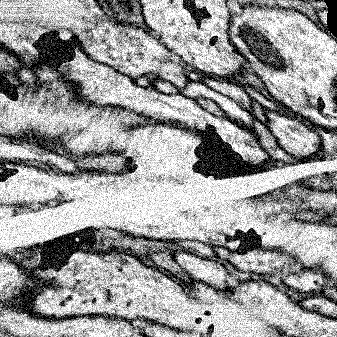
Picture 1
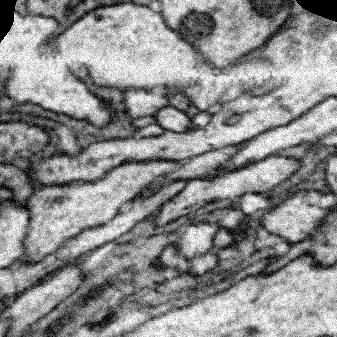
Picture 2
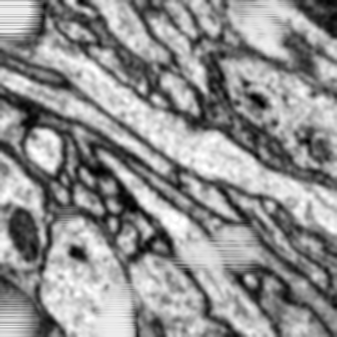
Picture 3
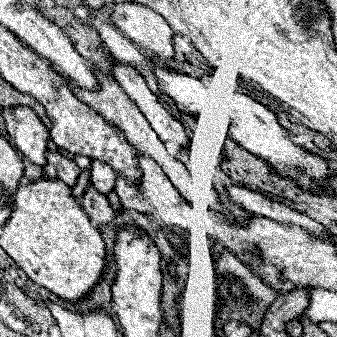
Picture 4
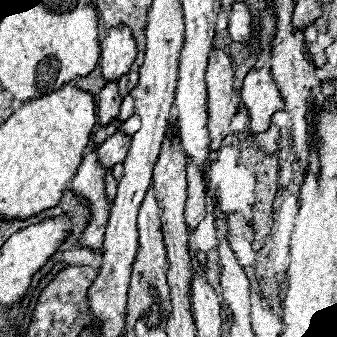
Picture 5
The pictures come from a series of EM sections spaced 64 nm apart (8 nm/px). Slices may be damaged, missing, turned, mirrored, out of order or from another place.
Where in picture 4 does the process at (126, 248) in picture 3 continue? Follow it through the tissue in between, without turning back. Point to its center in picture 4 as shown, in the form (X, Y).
(103, 178)

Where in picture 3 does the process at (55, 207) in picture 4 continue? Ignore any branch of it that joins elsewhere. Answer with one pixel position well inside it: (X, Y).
(86, 290)

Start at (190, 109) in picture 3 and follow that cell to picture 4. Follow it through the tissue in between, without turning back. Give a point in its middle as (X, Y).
(148, 30)

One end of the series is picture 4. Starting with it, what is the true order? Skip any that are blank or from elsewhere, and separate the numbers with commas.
4, 2, 5, 1, 3

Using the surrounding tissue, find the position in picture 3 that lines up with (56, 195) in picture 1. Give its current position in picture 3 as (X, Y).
(295, 182)

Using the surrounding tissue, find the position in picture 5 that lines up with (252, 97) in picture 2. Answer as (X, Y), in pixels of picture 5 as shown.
(143, 62)

